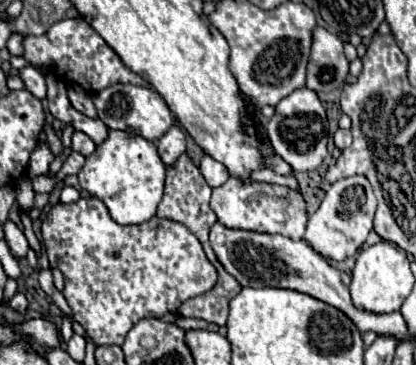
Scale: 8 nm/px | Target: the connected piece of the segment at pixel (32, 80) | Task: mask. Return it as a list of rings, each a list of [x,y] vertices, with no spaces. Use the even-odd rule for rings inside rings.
[[[24,67],[20,71],[20,77],[26,83],[26,89],[34,97],[38,97],[38,99],[46,97],[46,81],[44,81],[44,73],[40,69],[36,69],[36,67]]]

